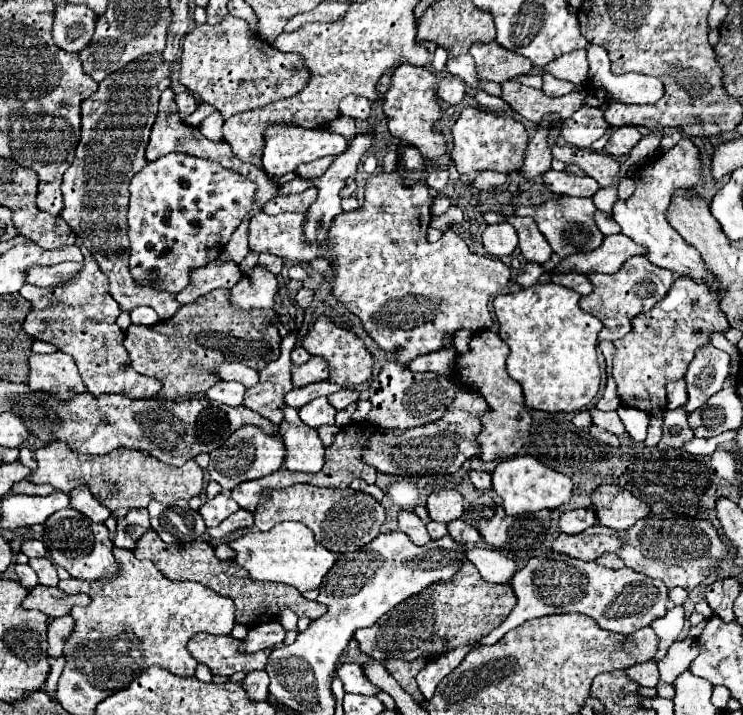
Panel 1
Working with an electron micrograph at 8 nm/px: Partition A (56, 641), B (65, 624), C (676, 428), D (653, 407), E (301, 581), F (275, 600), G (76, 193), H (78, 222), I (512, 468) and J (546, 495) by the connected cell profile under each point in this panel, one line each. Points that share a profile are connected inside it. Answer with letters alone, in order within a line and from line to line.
A B
C
D
E
F
G H
I J

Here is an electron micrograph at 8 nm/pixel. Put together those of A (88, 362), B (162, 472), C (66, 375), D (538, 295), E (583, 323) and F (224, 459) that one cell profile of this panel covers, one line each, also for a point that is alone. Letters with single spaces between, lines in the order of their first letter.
A
B
C
D E
F

